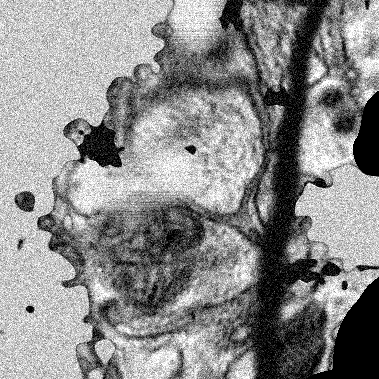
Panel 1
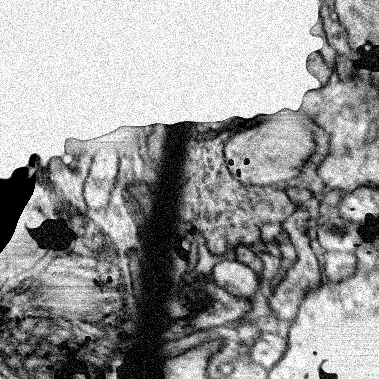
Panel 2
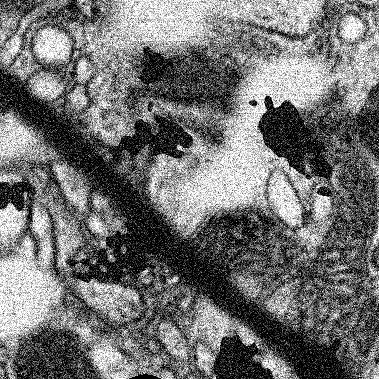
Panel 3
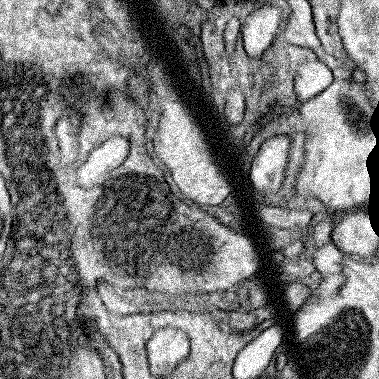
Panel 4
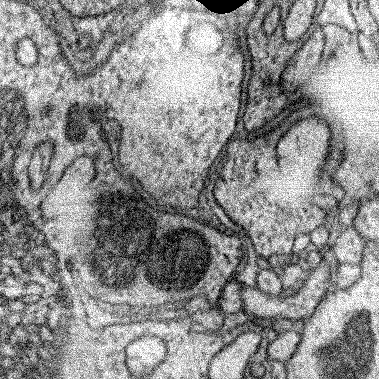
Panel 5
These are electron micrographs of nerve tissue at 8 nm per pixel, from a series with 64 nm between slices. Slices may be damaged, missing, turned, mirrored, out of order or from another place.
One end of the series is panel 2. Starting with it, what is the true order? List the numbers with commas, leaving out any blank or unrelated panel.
2, 5, 4, 1, 3

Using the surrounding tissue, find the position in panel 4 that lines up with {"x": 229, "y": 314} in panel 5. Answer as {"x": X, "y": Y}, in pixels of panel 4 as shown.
{"x": 254, "y": 311}

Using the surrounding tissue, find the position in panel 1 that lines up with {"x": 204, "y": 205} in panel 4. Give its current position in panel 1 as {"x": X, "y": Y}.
{"x": 226, "y": 214}

